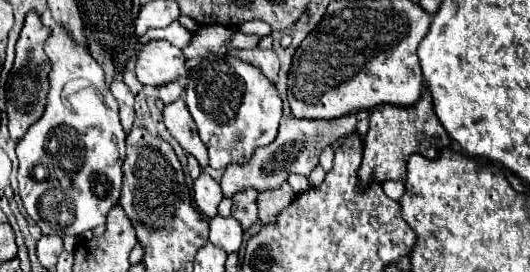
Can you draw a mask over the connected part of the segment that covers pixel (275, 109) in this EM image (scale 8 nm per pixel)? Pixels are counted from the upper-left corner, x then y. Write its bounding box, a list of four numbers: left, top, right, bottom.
[185,54,283,168]

